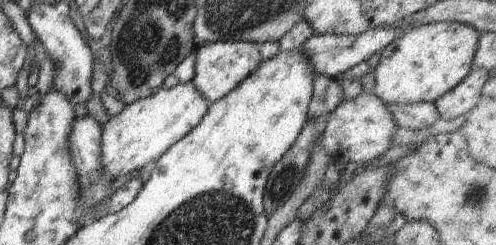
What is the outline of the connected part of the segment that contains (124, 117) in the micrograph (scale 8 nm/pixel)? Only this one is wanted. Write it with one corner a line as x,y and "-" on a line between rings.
178,82
171,89
162,86
158,93
125,105
118,115
101,123
100,165
106,177
114,180
118,175
128,175
144,169
149,163
156,163
174,143
202,121
211,103
192,82
187,84

